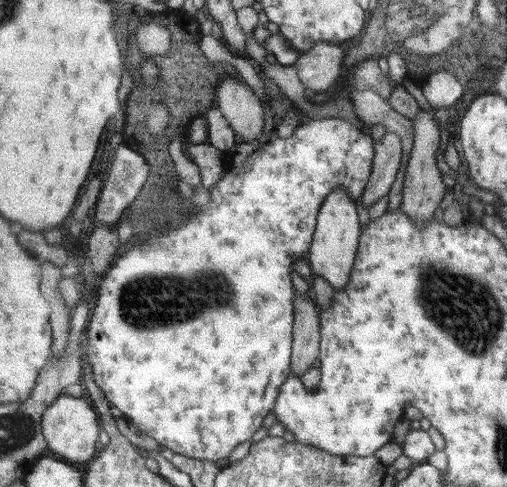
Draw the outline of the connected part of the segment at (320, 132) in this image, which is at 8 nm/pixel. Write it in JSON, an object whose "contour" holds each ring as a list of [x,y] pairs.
{"contour":[[[334,117],[323,118],[319,120],[312,120],[306,118],[303,120],[295,129],[292,131],[292,134],[288,138],[276,138],[267,142],[267,145],[264,145],[261,149],[253,151],[250,153],[246,162],[236,167],[232,164],[232,161],[228,158],[229,152],[226,152],[226,162],[224,167],[224,174],[222,178],[209,190],[210,202],[207,206],[196,207],[192,212],[193,215],[187,220],[182,221],[182,224],[178,228],[171,229],[170,227],[167,230],[163,230],[163,234],[158,234],[158,236],[147,235],[139,244],[131,246],[121,257],[118,257],[112,267],[108,269],[108,272],[105,274],[104,278],[100,279],[96,285],[96,298],[92,307],[91,318],[89,319],[89,325],[87,326],[87,338],[84,342],[84,345],[87,349],[87,359],[91,366],[91,371],[93,372],[93,381],[95,384],[98,384],[99,387],[104,391],[106,398],[111,402],[111,404],[119,409],[124,416],[126,416],[134,425],[138,426],[142,432],[146,433],[148,436],[152,436],[161,446],[164,446],[178,454],[183,454],[184,456],[189,456],[190,458],[197,458],[198,460],[211,460],[216,462],[216,460],[222,460],[222,458],[228,458],[236,446],[240,446],[246,440],[250,441],[250,438],[258,432],[264,416],[272,410],[272,406],[275,404],[279,394],[279,388],[287,380],[287,377],[290,375],[290,365],[289,365],[289,356],[290,356],[290,340],[292,340],[292,319],[293,319],[293,296],[294,290],[292,290],[292,282],[290,282],[290,270],[292,270],[292,260],[300,260],[304,254],[309,252],[309,246],[311,245],[311,236],[315,232],[315,225],[317,222],[317,213],[320,210],[322,202],[325,201],[326,195],[330,194],[330,191],[337,186],[341,186],[346,192],[347,196],[356,203],[356,198],[361,196],[364,187],[366,186],[367,178],[370,174],[371,162],[373,162],[373,154],[375,150],[373,147],[372,139],[366,134],[360,132],[356,129],[348,120],[338,119]]]}

